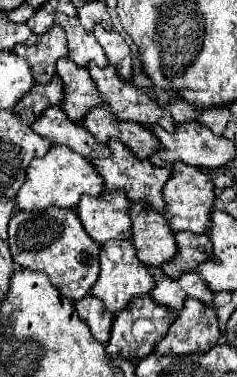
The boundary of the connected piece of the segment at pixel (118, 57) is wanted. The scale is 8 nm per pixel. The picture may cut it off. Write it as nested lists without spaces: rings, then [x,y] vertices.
[[[101,25],[95,27],[93,35],[95,35],[97,41],[101,43],[101,47],[105,49],[105,53],[107,53],[107,57],[109,57],[109,63],[115,65],[115,67],[121,67],[123,59],[129,55],[129,45],[125,43],[125,39],[123,39],[119,33],[115,33],[115,31],[103,29]]]

